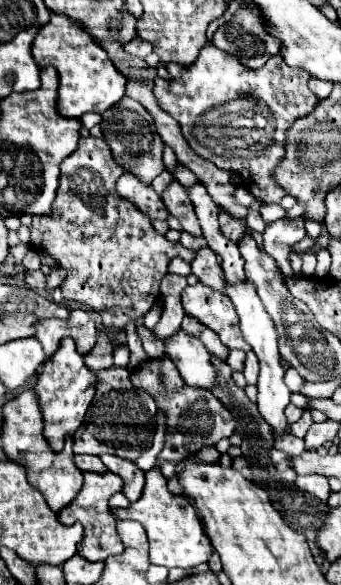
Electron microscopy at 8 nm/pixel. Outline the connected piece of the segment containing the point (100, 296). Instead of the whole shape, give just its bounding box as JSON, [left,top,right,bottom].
[31,138,197,348]

